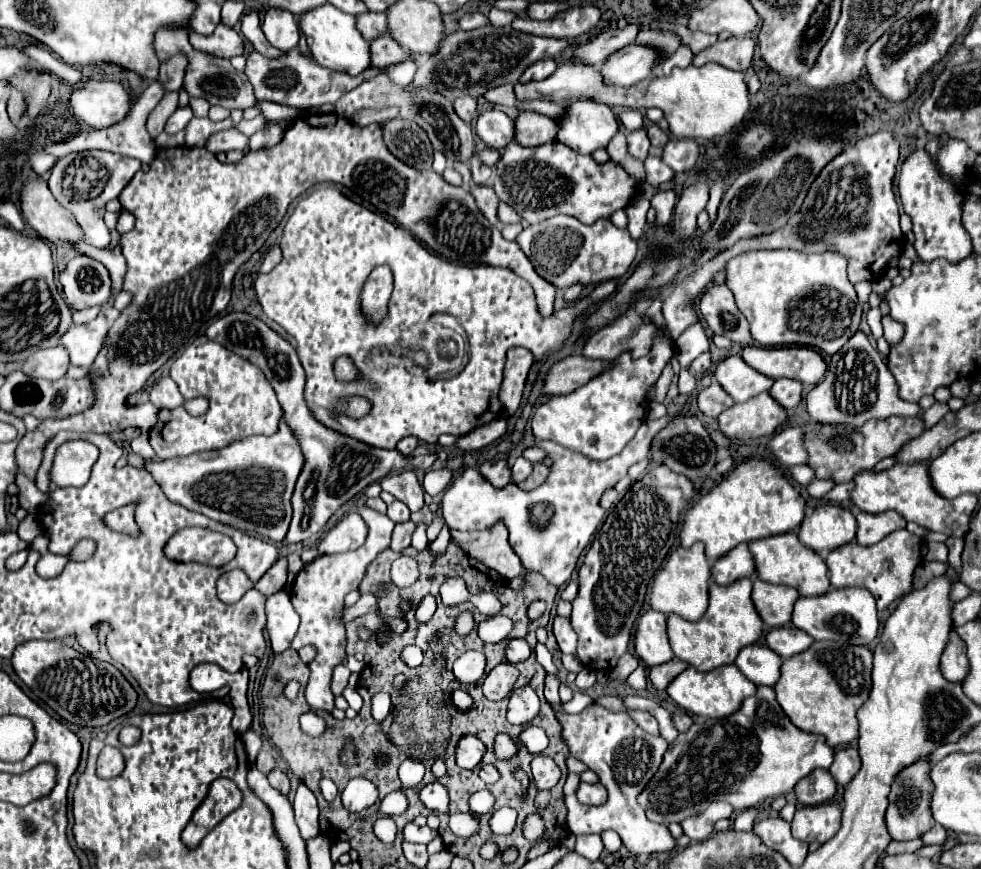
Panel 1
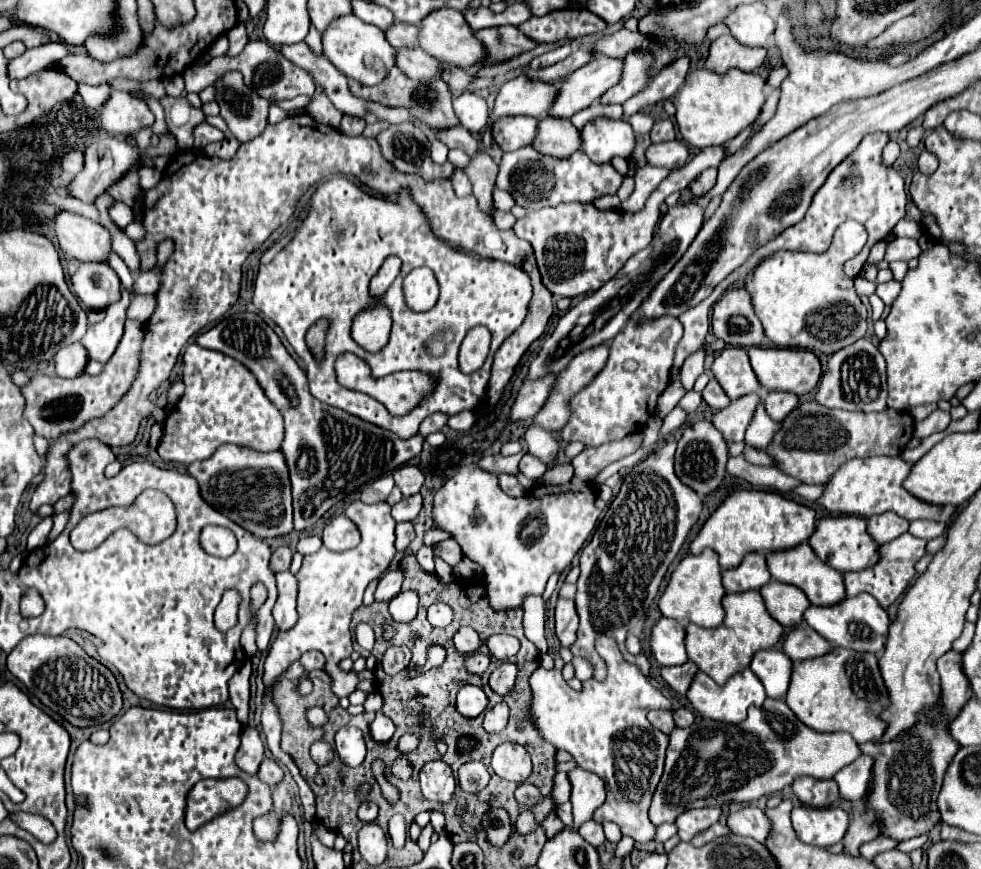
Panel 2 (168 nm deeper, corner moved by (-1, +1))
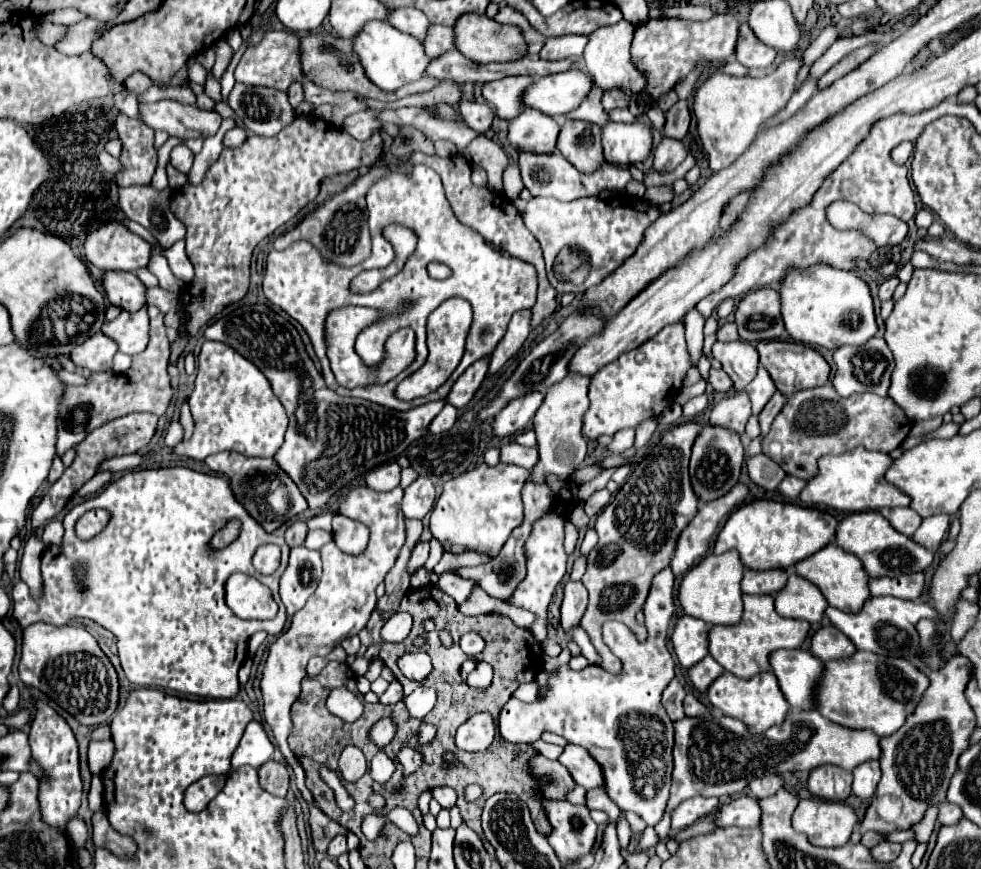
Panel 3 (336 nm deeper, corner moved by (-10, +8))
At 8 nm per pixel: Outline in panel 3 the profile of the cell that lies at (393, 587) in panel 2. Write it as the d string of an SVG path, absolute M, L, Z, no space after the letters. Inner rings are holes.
M420 541L416 547L414 547L414 551L412 551L412 555L410 555L410 559L408 559L408 565L406 565L406 571L410 573L410 575L414 575L424 563L426 563L426 559L428 559L428 543L424 543L424 541Z

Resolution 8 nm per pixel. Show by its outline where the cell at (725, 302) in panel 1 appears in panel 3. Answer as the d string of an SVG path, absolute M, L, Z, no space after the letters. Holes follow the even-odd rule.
M772 287L748 291L734 311L734 323L744 341L758 343L778 339L784 333L778 291Z

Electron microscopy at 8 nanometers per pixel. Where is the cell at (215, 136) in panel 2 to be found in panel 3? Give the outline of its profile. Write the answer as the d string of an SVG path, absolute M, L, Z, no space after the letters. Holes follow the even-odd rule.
M162 99L156 103L140 103L140 121L154 131L166 131L182 139L216 135L222 117L216 111L182 105L178 101Z

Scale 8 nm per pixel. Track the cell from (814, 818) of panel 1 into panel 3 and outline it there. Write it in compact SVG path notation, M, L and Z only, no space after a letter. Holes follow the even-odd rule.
M802 799L792 817L794 829L818 847L840 847L850 841L856 813L850 805L822 799Z

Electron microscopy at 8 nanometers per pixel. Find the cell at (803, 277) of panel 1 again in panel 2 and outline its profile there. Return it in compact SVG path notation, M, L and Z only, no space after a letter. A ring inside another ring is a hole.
M849 220L837 228L827 252L777 252L765 258L747 276L745 288L753 298L765 336L775 346L801 348L829 356L867 334L867 310L855 292L853 280L845 278L843 272L843 264L853 258L865 242L865 228Z

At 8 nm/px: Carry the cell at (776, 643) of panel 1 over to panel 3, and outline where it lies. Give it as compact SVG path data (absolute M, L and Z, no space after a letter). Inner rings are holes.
M834 625L820 627L810 637L810 653L820 661L850 657L854 651L854 643L850 643L850 639L846 639L846 635L842 635Z

